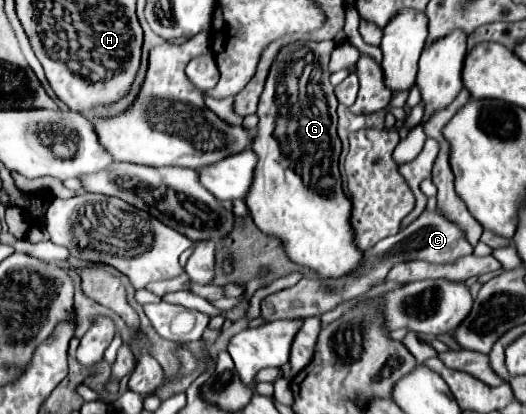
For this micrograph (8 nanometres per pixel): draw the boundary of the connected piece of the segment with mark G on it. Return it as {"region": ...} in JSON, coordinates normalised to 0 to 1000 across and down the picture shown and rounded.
{"region":[[[637,99],[549,104],[527,133],[504,220],[492,239],[492,302],[481,365],[492,374],[481,452],[466,481],[485,543],[538,587],[549,626],[572,645],[595,650],[610,674],[644,674],[686,645],[690,606],[675,592],[675,553],[667,543],[667,486],[652,466],[644,374],[648,336],[641,326],[641,234],[625,200],[625,138]]]}

